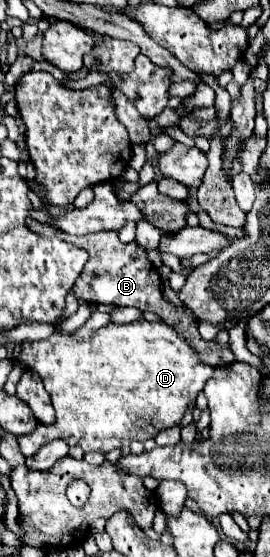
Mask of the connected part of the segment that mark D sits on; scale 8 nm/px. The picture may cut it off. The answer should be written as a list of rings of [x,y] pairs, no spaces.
[[[133,321],[127,325],[109,323],[107,327],[101,327],[91,341],[85,343],[79,343],[71,333],[55,333],[45,341],[23,343],[19,361],[27,369],[41,375],[57,413],[57,421],[53,425],[37,425],[31,435],[19,437],[19,447],[25,457],[53,439],[63,439],[67,445],[79,445],[85,453],[107,453],[111,449],[123,447],[123,443],[143,443],[153,439],[159,431],[181,423],[187,407],[197,399],[197,393],[203,391],[203,385],[213,375],[213,367],[203,365],[197,351],[185,341],[185,337],[165,321]]]

